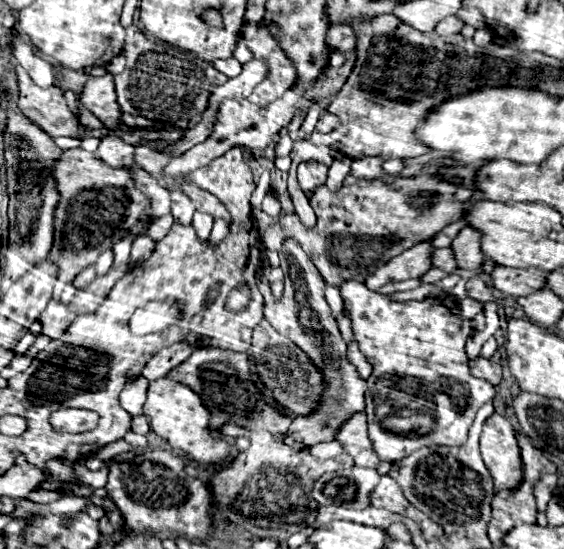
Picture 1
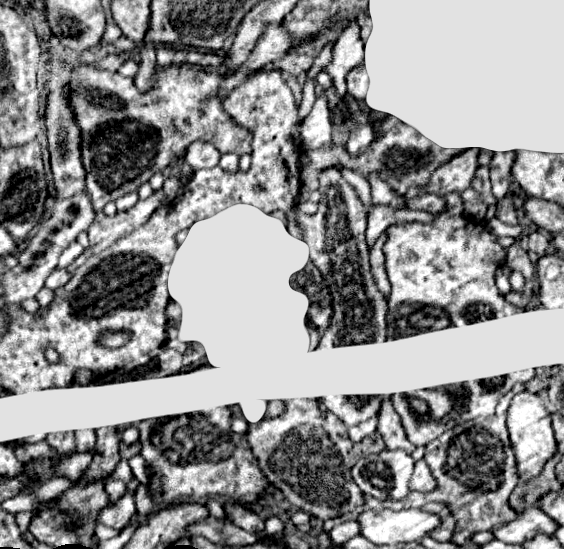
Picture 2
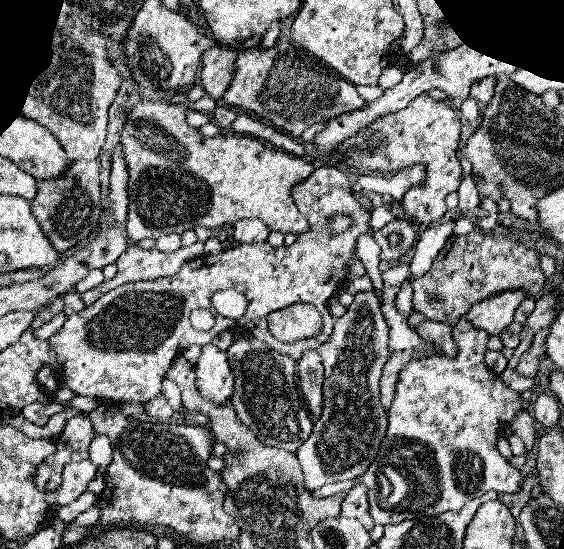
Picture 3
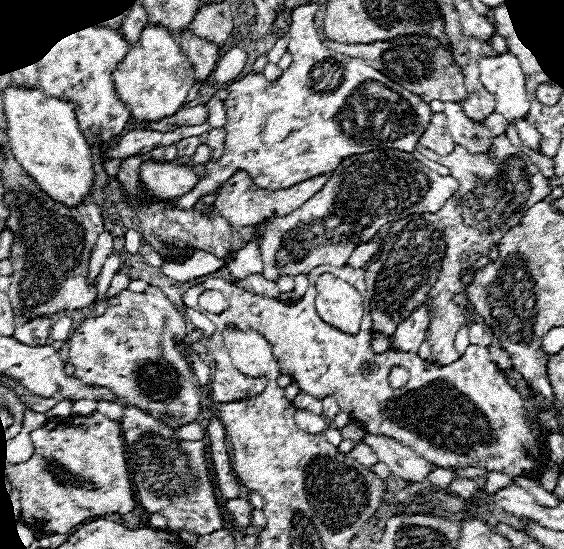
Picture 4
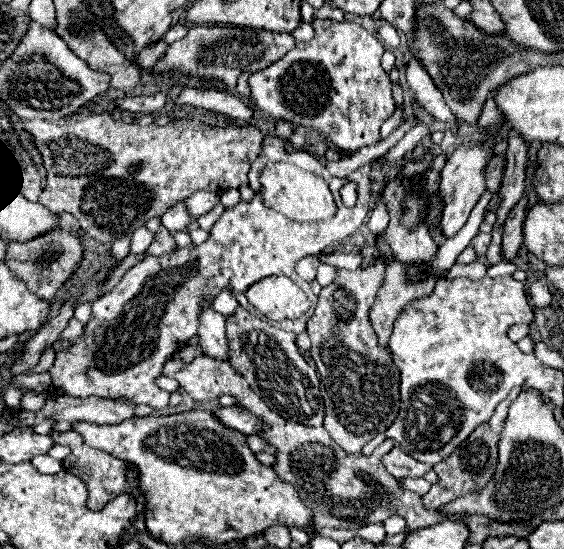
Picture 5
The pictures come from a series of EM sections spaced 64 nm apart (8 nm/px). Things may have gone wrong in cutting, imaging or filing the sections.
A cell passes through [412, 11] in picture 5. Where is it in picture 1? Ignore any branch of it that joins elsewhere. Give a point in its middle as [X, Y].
[341, 37]

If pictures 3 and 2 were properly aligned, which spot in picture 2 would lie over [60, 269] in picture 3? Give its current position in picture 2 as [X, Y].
[34, 254]

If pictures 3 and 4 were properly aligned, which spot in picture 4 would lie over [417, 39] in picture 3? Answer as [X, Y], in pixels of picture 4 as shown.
[37, 417]

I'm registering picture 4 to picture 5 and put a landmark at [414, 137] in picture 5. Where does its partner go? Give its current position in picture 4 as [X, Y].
[132, 259]

